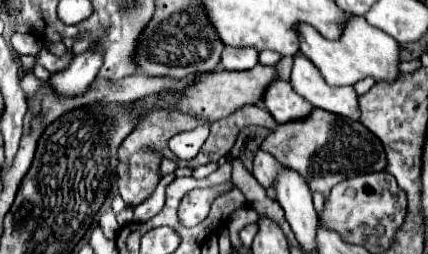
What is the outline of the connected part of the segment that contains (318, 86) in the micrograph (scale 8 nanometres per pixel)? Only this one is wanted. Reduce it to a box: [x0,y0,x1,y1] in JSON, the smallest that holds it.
[290,56,360,122]

